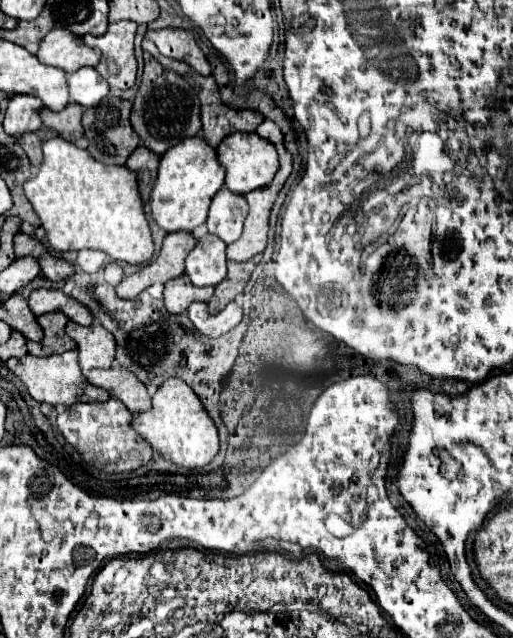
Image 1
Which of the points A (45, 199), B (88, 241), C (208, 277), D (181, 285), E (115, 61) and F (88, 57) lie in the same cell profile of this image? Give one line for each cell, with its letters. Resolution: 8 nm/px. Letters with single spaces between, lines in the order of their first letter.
A B
C
D
E
F

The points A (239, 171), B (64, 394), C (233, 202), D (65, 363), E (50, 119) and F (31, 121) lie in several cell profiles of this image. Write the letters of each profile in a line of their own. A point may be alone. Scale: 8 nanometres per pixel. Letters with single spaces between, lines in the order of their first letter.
A
B D
C
E
F

